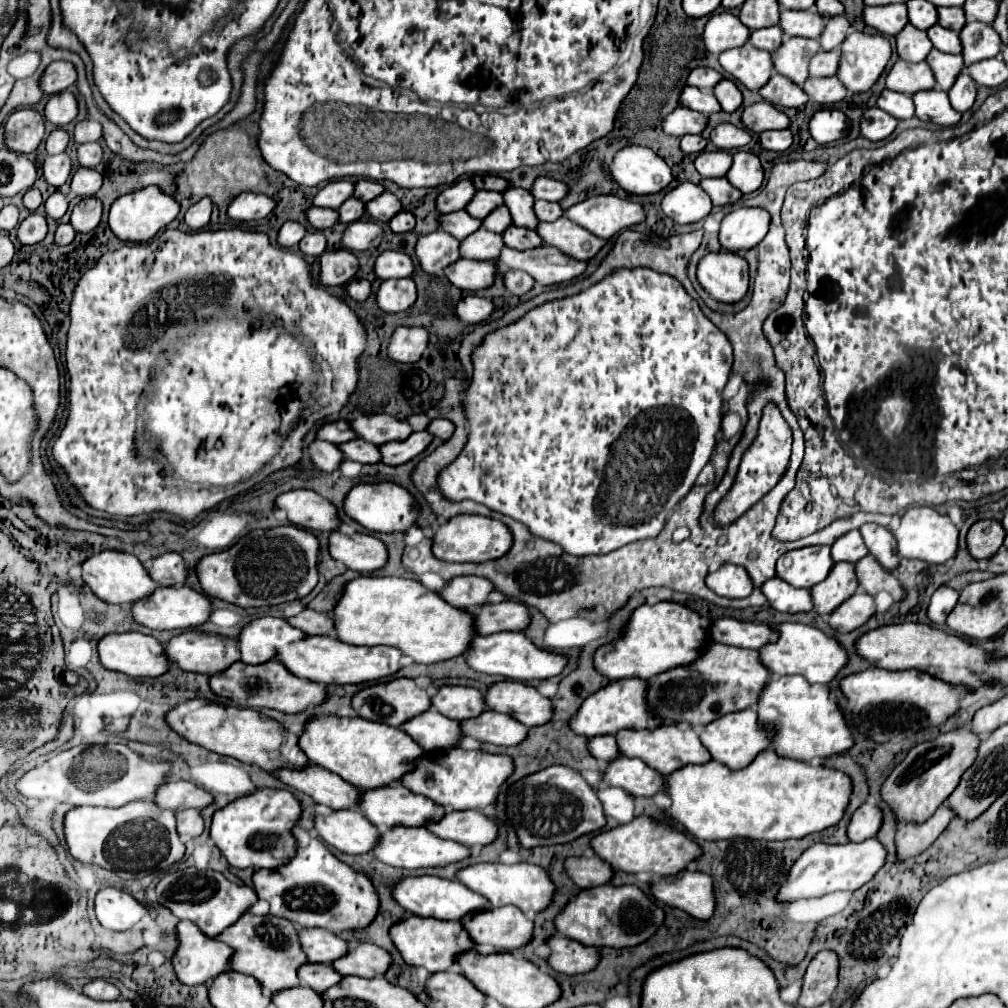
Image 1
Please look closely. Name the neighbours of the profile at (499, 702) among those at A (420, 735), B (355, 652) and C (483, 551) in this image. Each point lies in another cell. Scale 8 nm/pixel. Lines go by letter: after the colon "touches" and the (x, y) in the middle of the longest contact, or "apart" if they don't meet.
A: apart
B: apart
C: apart

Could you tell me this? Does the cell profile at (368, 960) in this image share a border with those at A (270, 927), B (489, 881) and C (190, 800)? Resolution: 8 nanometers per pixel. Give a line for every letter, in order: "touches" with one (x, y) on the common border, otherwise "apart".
A: apart
B: apart
C: apart

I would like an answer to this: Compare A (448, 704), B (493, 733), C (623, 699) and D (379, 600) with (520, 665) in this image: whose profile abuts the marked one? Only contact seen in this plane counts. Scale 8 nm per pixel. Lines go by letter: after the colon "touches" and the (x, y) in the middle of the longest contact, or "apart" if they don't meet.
A: apart
B: apart
C: apart
D: touches (468, 645)

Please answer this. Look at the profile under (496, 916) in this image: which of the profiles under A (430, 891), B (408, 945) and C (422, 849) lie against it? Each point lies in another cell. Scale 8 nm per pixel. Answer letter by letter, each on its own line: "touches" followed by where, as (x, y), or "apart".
A: touches (473, 912)
B: touches (467, 932)
C: apart

